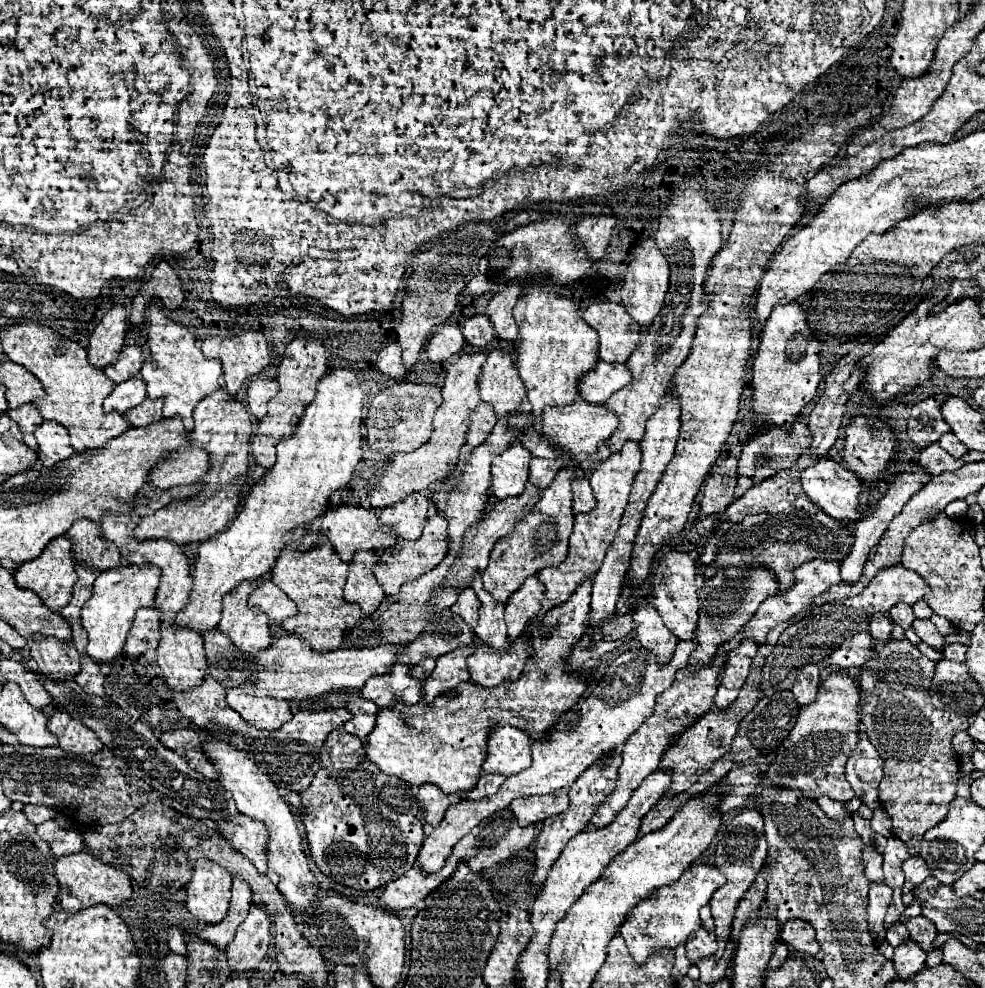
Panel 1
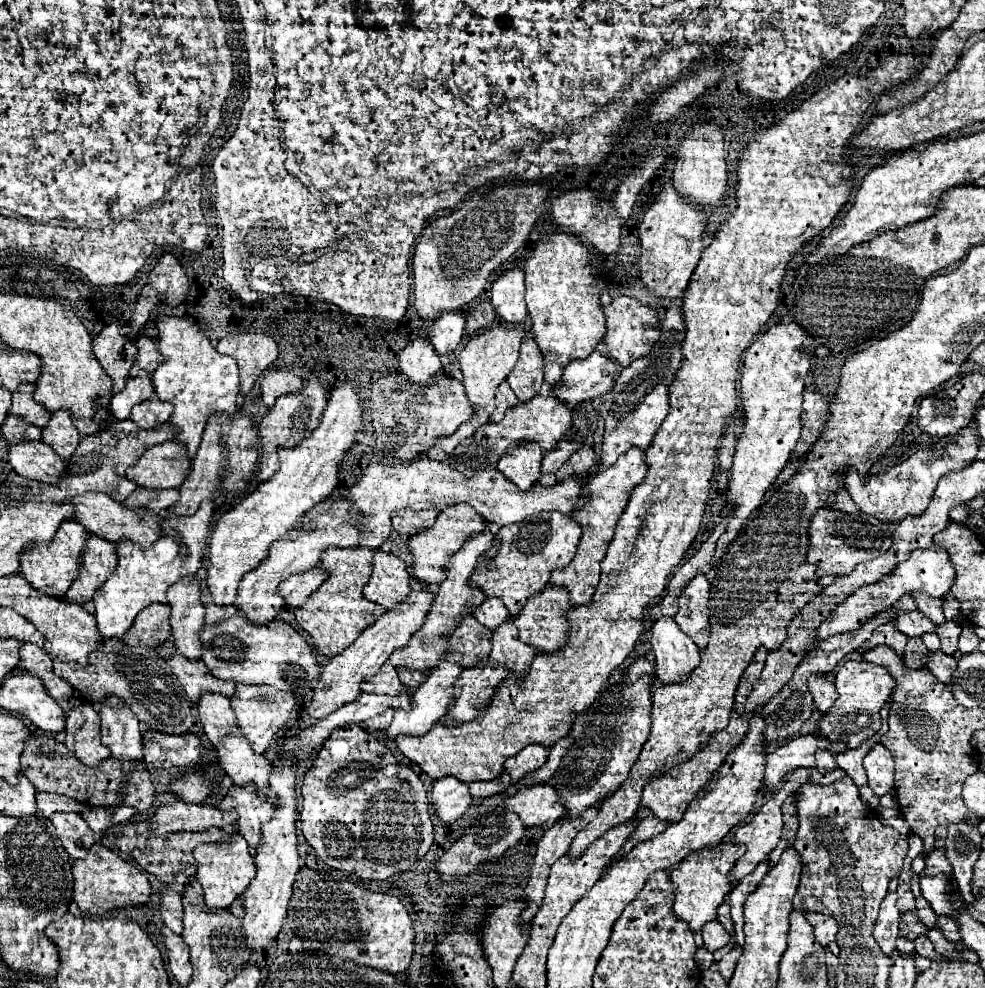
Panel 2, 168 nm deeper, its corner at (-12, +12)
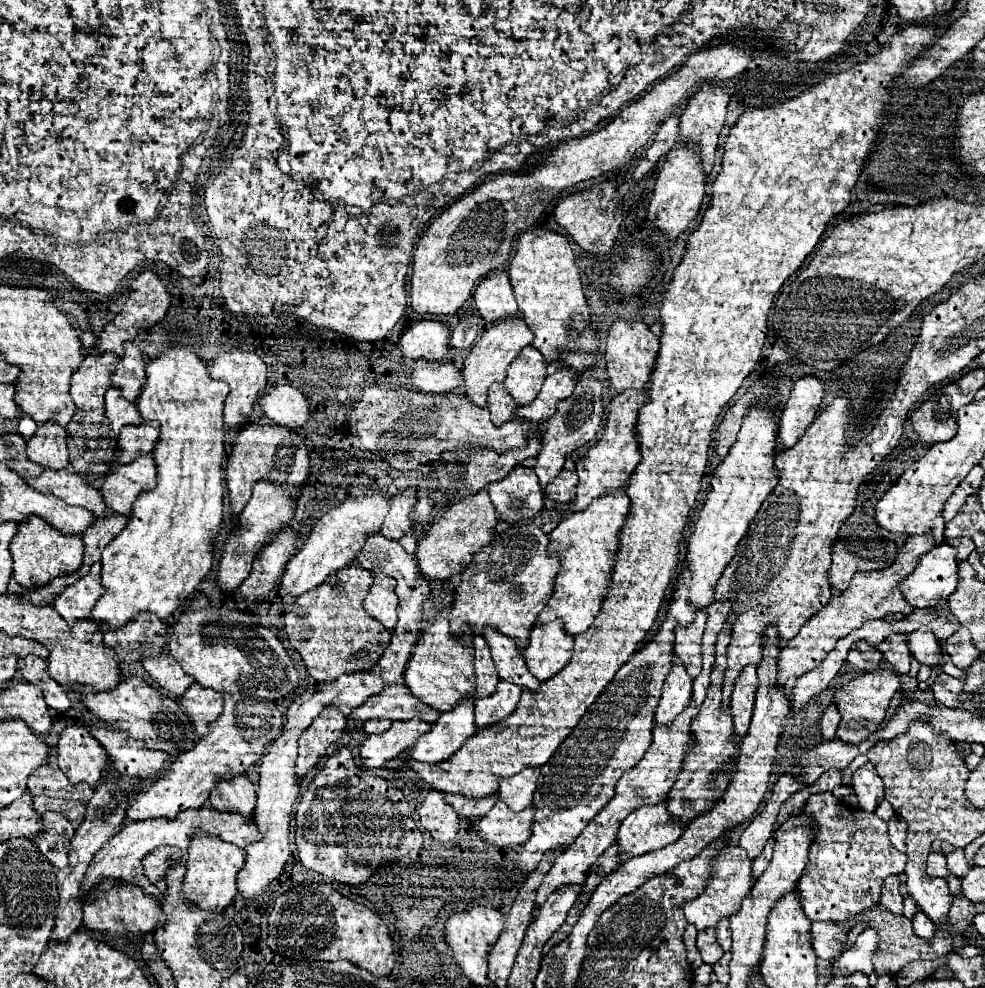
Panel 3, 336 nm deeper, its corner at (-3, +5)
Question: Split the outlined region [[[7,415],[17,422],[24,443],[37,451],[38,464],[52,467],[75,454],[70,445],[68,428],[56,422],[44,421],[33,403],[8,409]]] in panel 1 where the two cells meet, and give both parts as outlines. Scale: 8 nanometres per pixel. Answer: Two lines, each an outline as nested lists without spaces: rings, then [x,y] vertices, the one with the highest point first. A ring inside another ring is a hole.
[[[33,403],[24,404],[16,409],[8,409],[7,415],[17,422],[23,441],[34,451],[37,451],[37,441],[34,437],[35,431],[44,422],[40,411],[35,408]]]
[[[44,421],[35,431],[38,464],[52,467],[75,454],[70,445],[68,428],[56,422]]]

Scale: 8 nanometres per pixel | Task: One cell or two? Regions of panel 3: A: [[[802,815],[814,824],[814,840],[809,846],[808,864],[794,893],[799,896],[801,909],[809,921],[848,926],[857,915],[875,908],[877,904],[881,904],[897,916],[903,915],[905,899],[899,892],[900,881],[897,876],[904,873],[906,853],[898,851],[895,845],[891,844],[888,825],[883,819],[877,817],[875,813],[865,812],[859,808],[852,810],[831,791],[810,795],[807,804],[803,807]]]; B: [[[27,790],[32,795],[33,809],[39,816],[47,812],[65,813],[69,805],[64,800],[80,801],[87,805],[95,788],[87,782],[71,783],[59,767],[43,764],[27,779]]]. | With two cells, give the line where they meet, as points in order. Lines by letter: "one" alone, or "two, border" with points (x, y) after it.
A: two, border (896, 876), (890, 875), (882, 883), (880, 903)
B: two, border (32, 796), (44, 794), (62, 799)

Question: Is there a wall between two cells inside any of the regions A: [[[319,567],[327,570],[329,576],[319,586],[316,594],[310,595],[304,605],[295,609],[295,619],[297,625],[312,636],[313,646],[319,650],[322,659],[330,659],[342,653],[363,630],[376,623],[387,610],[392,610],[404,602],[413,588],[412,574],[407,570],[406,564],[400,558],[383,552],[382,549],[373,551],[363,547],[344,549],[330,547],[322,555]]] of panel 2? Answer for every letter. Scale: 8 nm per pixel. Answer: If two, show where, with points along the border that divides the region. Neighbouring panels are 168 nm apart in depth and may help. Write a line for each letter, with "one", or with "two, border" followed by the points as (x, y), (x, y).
A: two, border (374, 551), (371, 574), (363, 586), (362, 593), (367, 599), (379, 603), (386, 611)

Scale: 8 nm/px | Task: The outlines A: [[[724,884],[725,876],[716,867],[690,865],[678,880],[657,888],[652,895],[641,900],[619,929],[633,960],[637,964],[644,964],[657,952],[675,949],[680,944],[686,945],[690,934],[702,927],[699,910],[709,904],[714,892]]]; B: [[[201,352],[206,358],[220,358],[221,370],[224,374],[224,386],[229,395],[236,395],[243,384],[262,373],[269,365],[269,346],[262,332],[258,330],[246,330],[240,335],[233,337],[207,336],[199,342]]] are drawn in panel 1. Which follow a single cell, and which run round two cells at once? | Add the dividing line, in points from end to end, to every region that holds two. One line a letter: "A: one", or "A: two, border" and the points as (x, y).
A: one
B: one

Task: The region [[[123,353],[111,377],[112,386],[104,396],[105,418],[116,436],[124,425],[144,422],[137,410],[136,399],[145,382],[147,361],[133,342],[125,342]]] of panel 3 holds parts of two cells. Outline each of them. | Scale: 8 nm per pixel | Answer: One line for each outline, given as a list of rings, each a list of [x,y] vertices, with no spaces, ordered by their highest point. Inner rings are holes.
[[[125,342],[123,353],[113,372],[111,383],[121,389],[128,401],[136,402],[145,382],[147,361],[133,342]]]
[[[111,386],[105,392],[104,402],[105,418],[108,419],[114,435],[118,436],[124,425],[140,425],[144,422],[141,413],[137,410],[136,402],[128,401],[122,395],[121,389]]]

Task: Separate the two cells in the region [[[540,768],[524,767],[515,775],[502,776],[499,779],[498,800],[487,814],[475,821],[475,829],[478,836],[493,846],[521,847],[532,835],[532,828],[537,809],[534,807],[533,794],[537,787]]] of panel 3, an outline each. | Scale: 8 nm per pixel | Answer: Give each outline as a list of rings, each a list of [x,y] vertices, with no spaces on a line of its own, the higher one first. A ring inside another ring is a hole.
[[[524,767],[515,775],[499,779],[498,800],[503,800],[511,811],[519,812],[533,803],[540,768]]]
[[[497,800],[487,814],[475,821],[478,836],[493,846],[521,847],[532,835],[537,809],[533,804],[515,812],[503,800]]]

